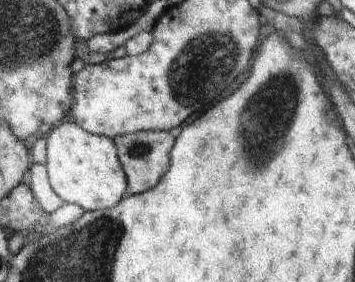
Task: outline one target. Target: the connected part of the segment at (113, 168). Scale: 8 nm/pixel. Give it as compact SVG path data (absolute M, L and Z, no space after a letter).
M73 120L64 121L48 135L46 151L47 177L63 203L78 205L84 211L102 210L117 205L124 197L129 183L112 139L89 133Z

